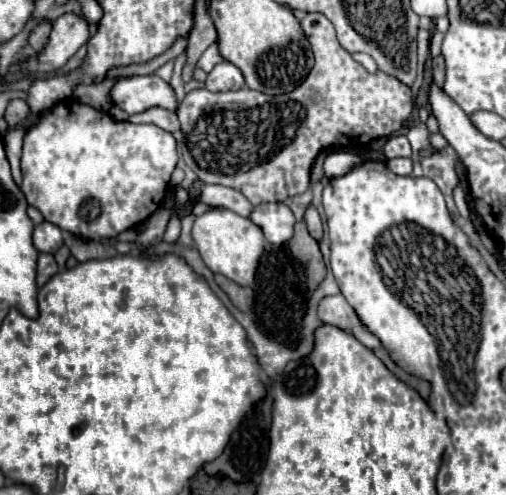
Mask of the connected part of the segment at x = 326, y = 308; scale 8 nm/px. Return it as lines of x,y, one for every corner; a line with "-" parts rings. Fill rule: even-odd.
333,295
333,297
325,297
319,305
319,319
329,323
329,325
335,325
339,329
347,329
351,331
365,347
369,349
377,349
381,347
379,339
375,335
371,335
367,331
367,327
359,321
357,313
353,311
353,307
345,301
343,295

